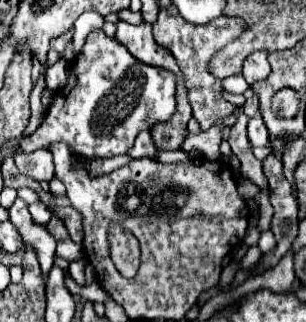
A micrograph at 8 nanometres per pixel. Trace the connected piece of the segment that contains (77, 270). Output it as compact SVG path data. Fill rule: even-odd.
M82 259L72 261L72 263L70 263L68 273L70 273L70 277L72 277L80 287L84 287L84 285L86 285L86 279L84 279L84 261L82 261Z

